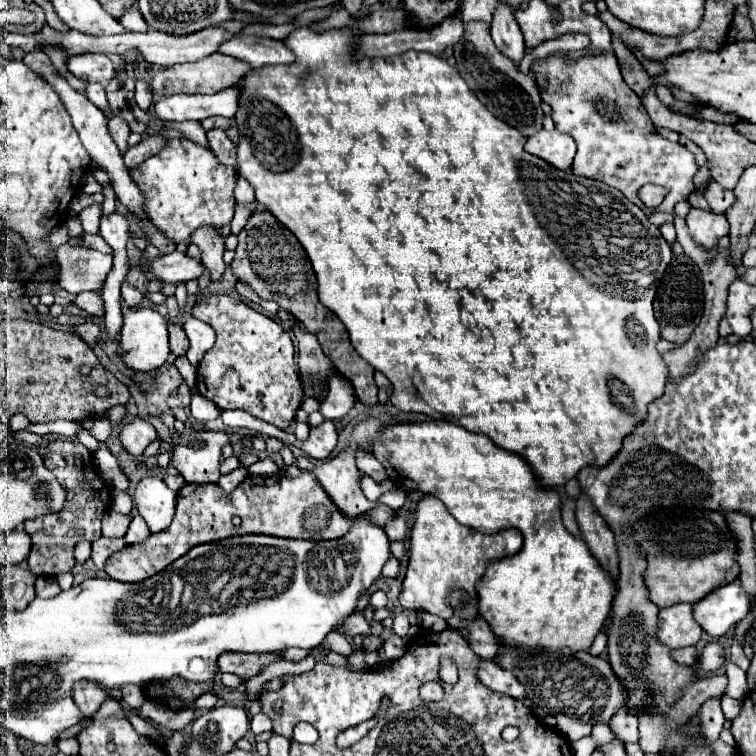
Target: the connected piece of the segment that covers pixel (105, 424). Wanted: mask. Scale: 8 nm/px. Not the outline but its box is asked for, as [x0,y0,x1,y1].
[90,415,112,441]

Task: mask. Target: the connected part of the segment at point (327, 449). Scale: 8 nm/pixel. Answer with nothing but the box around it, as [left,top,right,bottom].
[302,421,338,461]

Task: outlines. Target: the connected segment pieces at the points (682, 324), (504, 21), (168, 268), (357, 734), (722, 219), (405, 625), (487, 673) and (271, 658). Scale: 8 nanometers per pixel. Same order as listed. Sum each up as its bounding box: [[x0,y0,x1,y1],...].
[[654,255,704,345],[492,1,526,63],[152,251,204,285],[336,716,378,748],[686,209,728,249],[392,615,410,637],[476,661,526,699],[218,653,282,681]]

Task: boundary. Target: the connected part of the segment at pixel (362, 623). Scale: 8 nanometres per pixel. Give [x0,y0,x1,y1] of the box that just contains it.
[338,613,370,637]

